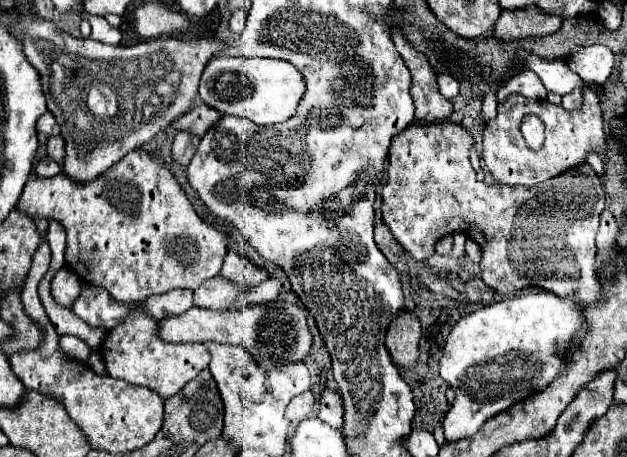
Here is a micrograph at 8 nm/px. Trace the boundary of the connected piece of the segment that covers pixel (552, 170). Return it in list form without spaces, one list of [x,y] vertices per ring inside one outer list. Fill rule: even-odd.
[[[592,88],[584,90],[584,104],[572,112],[564,110],[562,106],[554,106],[548,100],[528,100],[520,94],[510,94],[504,102],[498,104],[498,116],[490,120],[484,128],[482,158],[492,178],[500,184],[512,184],[512,186],[540,184],[584,162],[588,150],[594,150],[594,152],[604,150],[602,116],[600,116],[600,106],[598,106],[598,96]],[[526,114],[536,114],[546,126],[546,140],[540,152],[530,150],[522,138],[520,122]]]

